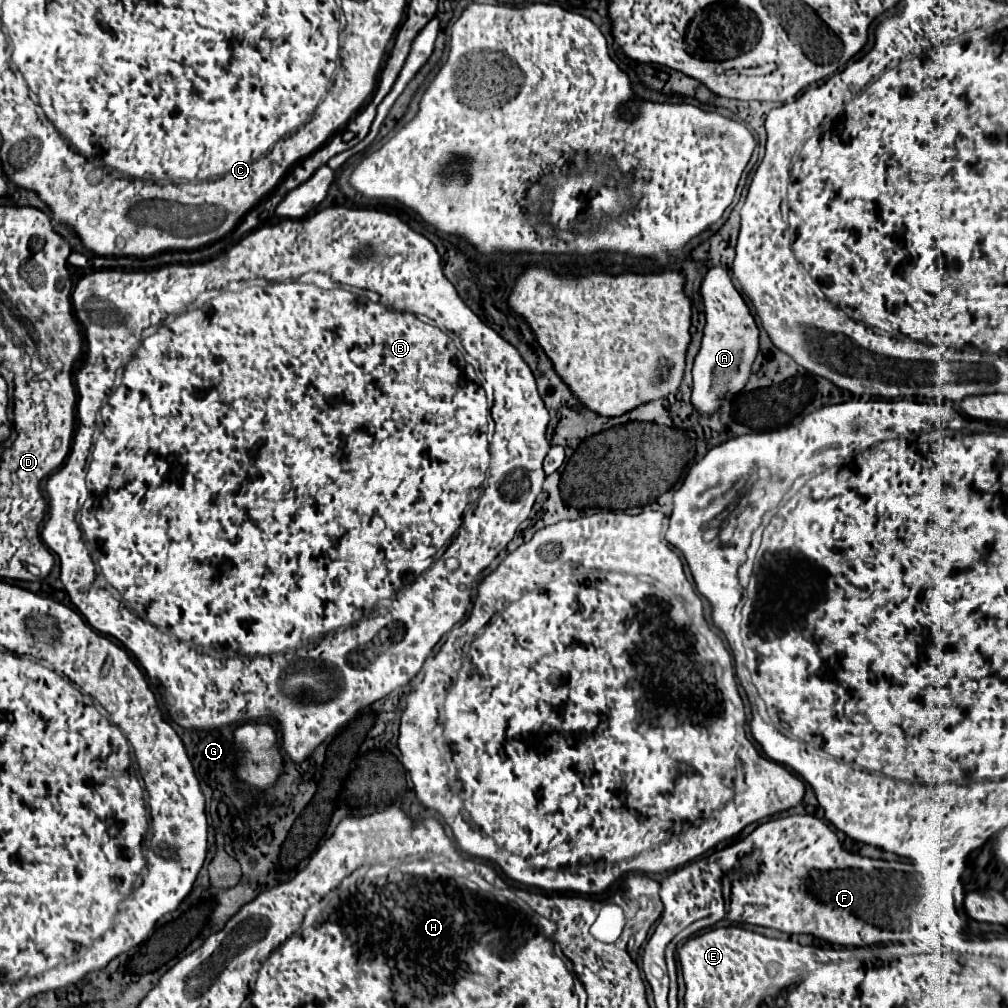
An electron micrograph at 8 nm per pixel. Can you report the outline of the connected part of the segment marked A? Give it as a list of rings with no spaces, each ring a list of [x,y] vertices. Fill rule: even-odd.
[[[714,267],[706,273],[700,289],[706,313],[706,327],[702,347],[696,355],[692,375],[692,405],[700,413],[714,413],[721,407],[723,399],[731,399],[744,389],[750,377],[750,365],[758,353],[758,327],[750,315],[738,289],[732,285],[730,275],[722,267]]]

